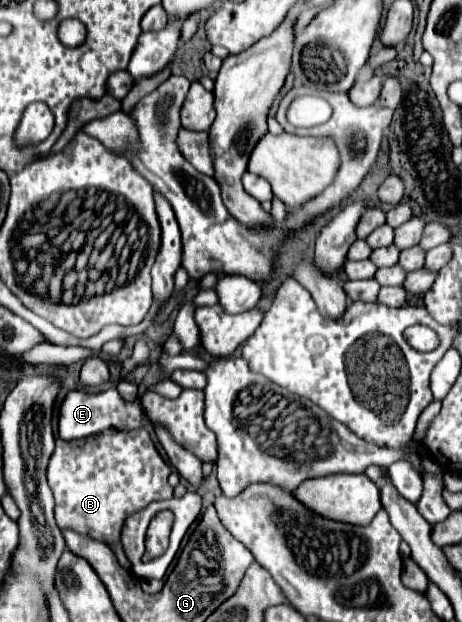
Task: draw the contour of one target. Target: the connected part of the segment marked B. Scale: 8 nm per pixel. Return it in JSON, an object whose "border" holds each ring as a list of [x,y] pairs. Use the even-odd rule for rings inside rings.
{"border":[[[144,427],[128,433],[110,429],[78,441],[56,439],[56,451],[48,465],[48,485],[56,499],[56,523],[62,531],[72,529],[106,543],[118,563],[130,569],[120,541],[122,525],[132,513],[148,507],[152,501],[172,497],[174,489],[168,483],[168,475],[170,467],[154,449]]]}

